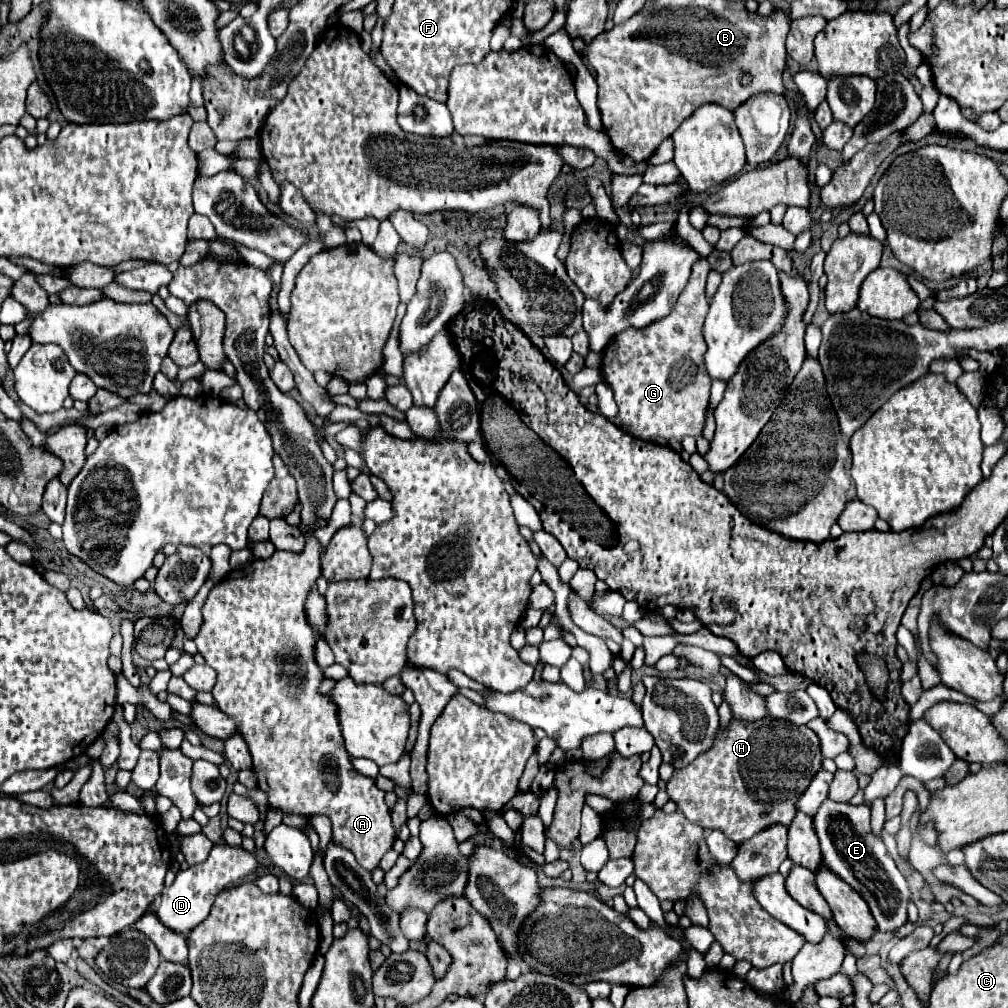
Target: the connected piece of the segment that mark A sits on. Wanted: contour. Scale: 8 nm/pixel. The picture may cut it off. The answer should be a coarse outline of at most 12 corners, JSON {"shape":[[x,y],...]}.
{"shape":[[321,542],[225,576],[197,650],[269,806],[327,814],[373,870],[395,842],[321,694]]}

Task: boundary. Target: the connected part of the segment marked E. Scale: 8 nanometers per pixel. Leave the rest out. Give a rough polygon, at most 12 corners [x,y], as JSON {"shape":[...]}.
{"shape":[[823,800],[825,864],[867,902],[879,932],[907,922],[909,888],[871,806]]}

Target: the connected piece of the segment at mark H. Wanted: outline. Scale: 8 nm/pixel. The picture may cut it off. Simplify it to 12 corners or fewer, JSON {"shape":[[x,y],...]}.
{"shape":[[733,720],[659,778],[689,822],[741,844],[789,826],[821,770],[807,726]]}

